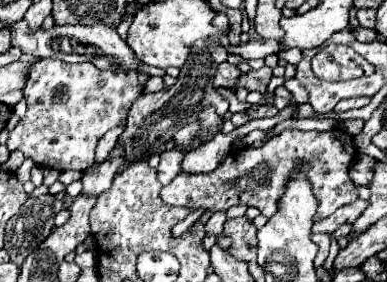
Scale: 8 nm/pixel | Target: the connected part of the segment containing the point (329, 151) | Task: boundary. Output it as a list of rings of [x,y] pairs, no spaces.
[[[285,129],[277,137],[269,139],[263,147],[245,147],[231,151],[225,161],[211,173],[179,173],[169,185],[161,189],[161,199],[171,205],[185,205],[191,211],[203,209],[205,213],[227,211],[233,205],[257,207],[265,217],[273,217],[277,213],[277,199],[281,199],[285,191],[285,183],[289,183],[289,175],[297,171],[297,167],[305,167],[305,175],[311,181],[313,195],[319,203],[316,219],[326,218],[335,209],[357,199],[357,187],[349,177],[349,167],[355,159],[353,137],[343,129],[331,131],[299,131]]]

